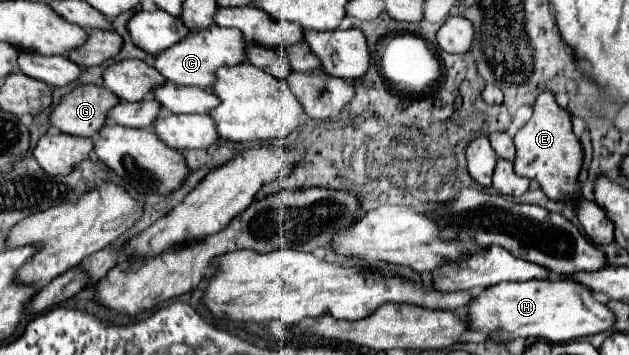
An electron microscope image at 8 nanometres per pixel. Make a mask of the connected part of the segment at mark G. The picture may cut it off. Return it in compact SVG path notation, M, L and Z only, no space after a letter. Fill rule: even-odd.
M81 85L51 111L51 123L63 133L93 137L107 123L107 111L117 103L119 99L105 87Z

